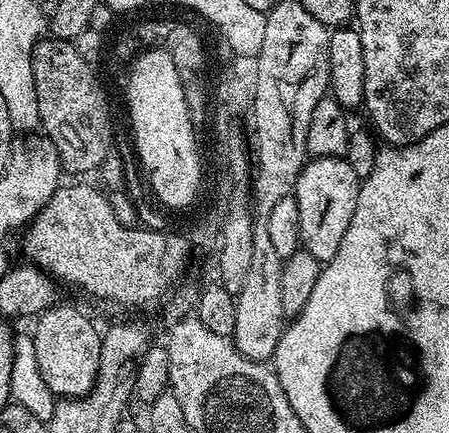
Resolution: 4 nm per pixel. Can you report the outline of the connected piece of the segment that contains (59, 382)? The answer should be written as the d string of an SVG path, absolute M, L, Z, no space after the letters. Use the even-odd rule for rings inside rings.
M57 304L45 310L35 319L36 327L30 330L34 340L34 360L38 360L38 372L46 380L53 396L60 398L80 398L94 388L98 376L101 331L84 314L79 314L72 306Z

